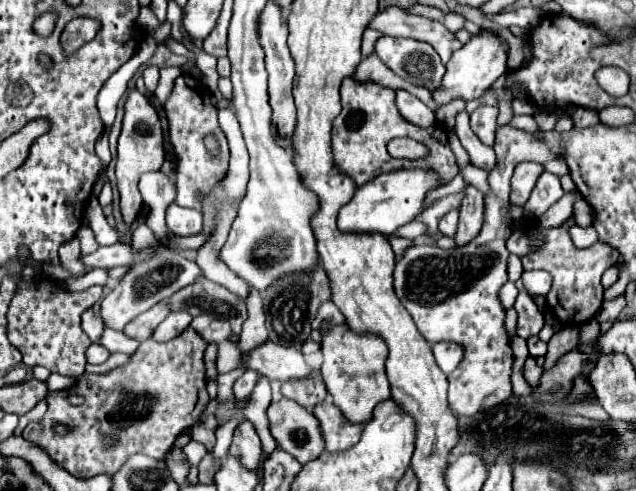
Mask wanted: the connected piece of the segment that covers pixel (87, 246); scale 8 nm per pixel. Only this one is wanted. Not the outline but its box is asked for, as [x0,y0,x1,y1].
[76,226,100,255]

